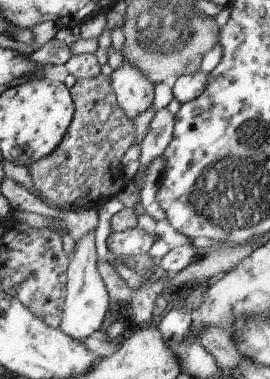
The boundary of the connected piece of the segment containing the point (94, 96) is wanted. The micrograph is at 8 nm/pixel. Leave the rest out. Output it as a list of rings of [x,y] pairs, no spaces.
[[[101,74],[91,79],[76,79],[69,88],[73,102],[73,117],[58,146],[48,155],[38,159],[27,167],[33,186],[42,198],[52,203],[54,212],[57,210],[98,210],[111,197],[115,197],[124,188],[123,168],[120,159],[128,147],[136,140],[133,120],[129,119],[116,102],[111,81]]]

